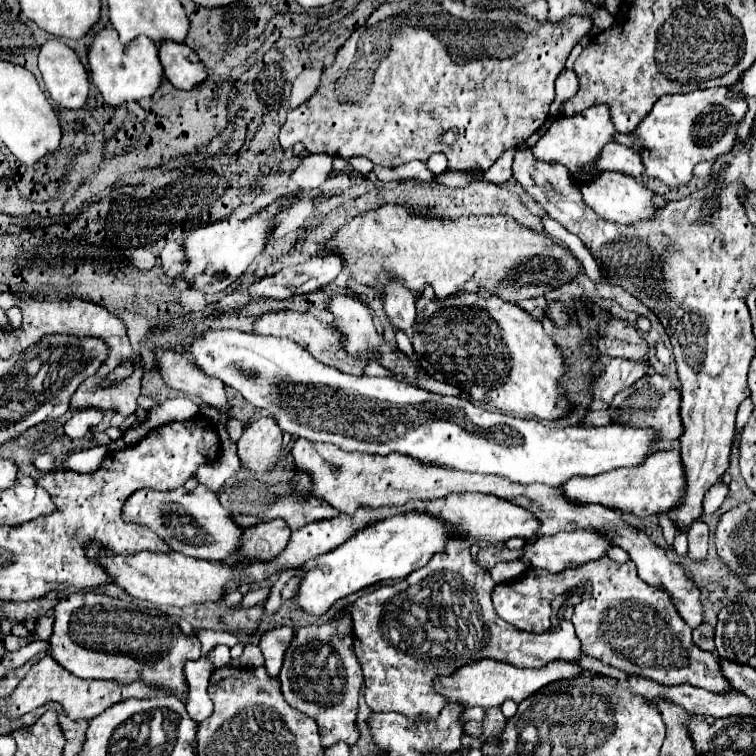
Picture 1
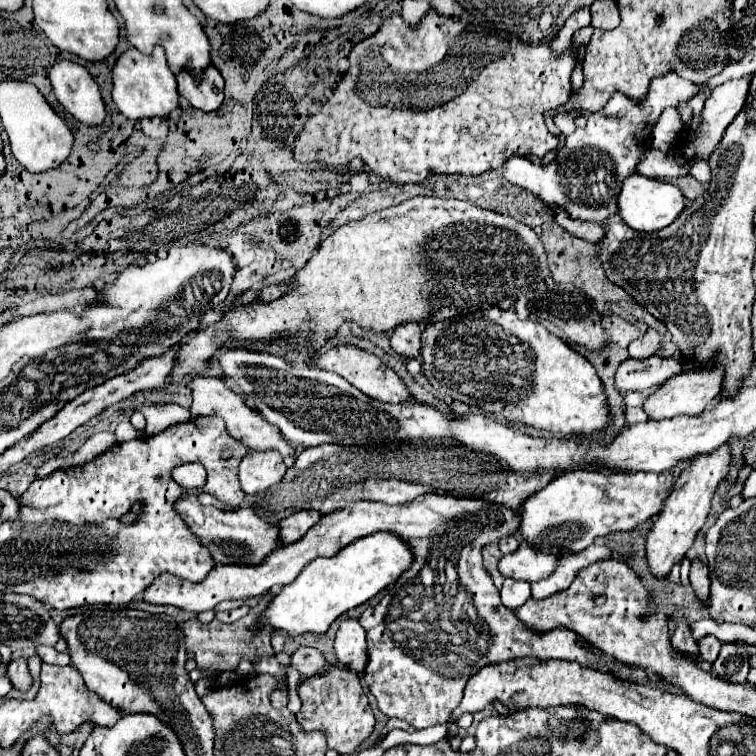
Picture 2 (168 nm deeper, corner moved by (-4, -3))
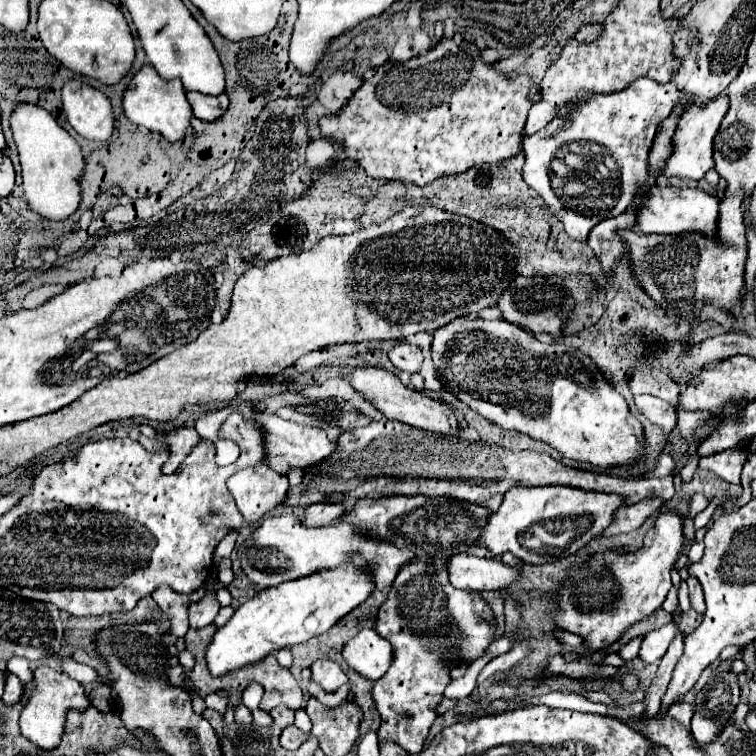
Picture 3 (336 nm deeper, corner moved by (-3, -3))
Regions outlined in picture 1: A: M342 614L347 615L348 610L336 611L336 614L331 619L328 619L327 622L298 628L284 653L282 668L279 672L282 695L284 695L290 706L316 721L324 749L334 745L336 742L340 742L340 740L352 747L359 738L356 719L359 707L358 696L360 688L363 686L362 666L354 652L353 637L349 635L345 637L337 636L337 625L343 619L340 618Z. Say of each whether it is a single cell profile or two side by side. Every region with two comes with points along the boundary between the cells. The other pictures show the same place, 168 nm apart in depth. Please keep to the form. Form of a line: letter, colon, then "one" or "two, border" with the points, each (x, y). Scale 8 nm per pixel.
A: one

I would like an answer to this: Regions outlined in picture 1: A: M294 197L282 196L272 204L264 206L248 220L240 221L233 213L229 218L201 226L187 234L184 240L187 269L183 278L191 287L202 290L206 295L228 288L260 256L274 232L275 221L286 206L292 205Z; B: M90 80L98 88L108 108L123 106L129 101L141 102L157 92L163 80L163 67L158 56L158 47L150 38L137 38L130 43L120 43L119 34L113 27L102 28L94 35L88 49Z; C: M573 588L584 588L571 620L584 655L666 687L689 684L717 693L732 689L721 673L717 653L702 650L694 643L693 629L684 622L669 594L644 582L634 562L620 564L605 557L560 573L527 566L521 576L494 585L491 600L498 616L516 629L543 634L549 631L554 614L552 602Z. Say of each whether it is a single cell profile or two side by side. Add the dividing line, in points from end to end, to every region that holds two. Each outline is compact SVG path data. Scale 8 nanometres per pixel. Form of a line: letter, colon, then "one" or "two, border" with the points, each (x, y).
A: one
B: one
C: one

